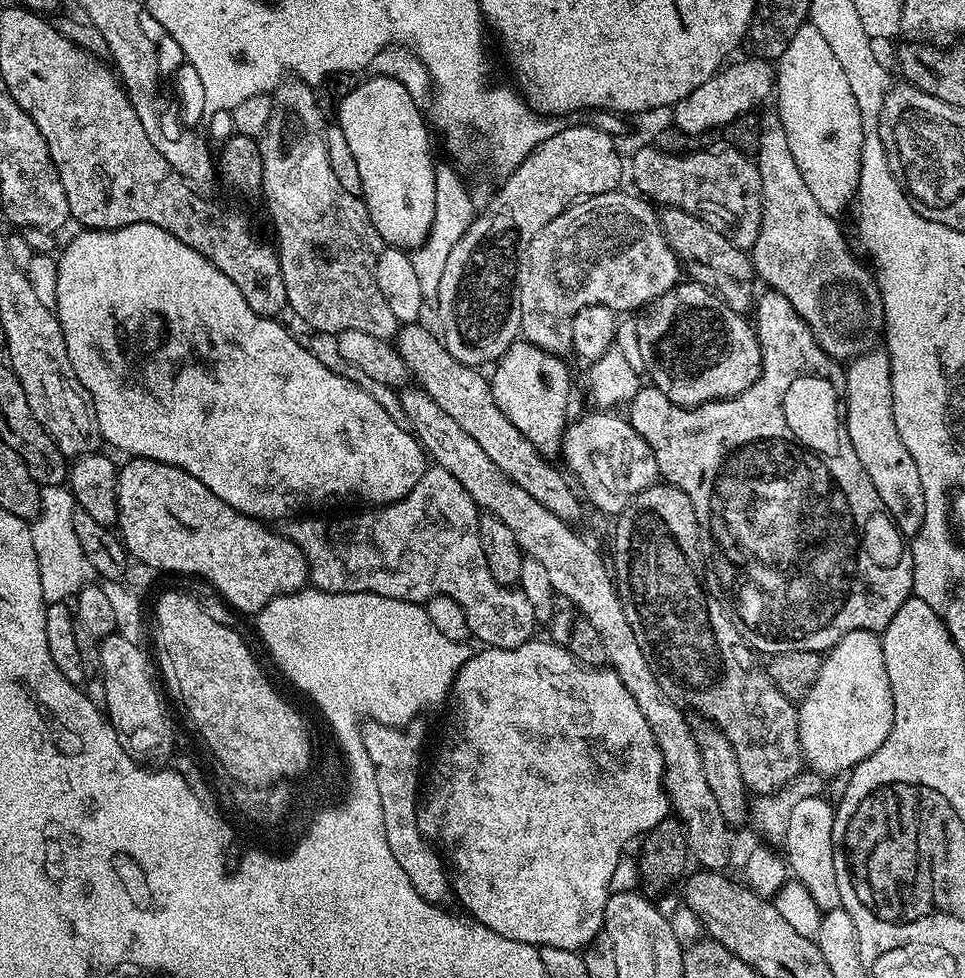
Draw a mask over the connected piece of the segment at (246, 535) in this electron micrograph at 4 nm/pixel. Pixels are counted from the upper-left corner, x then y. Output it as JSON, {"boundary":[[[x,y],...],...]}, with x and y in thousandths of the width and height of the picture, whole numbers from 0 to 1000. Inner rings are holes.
{"boundary":[[[137,468],[132,472],[134,474],[125,473],[120,483],[120,527],[122,529],[122,547],[138,574],[150,576],[151,579],[161,583],[171,581],[174,585],[204,585],[207,589],[216,589],[217,595],[225,601],[221,602],[249,628],[252,626],[258,626],[258,628],[270,626],[284,610],[310,605],[320,596],[319,576],[315,570],[315,564],[304,552],[298,551],[297,547],[290,545],[289,548],[288,545],[281,544],[278,541],[281,539],[275,538],[270,533],[262,532],[259,528],[252,528],[247,521],[242,521],[234,513],[230,513],[230,509],[226,509],[218,501],[213,501],[213,497],[209,497],[209,493],[205,493],[205,489],[193,485],[187,479],[169,474],[163,470]]]}

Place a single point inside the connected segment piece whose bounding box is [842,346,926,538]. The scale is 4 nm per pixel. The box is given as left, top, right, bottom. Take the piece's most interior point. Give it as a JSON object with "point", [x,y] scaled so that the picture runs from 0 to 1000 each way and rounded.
{"point":[899,413]}

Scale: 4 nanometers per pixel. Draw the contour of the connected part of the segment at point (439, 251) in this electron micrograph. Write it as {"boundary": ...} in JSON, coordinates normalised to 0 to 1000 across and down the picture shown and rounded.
{"boundary":[[[467,167],[456,168],[452,174],[452,189],[450,190],[450,227],[446,239],[439,245],[436,254],[426,259],[429,277],[433,280],[434,291],[440,308],[451,308],[454,301],[454,288],[458,288],[458,276],[462,276],[462,264],[466,264],[466,256],[475,252],[475,243],[483,239],[489,230],[491,216],[489,217],[489,200],[481,189],[481,184],[467,172]]]}

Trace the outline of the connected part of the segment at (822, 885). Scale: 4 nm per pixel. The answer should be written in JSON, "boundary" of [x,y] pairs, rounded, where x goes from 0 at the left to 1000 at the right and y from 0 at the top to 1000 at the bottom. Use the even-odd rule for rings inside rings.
{"boundary":[[[836,814],[823,824],[810,860],[820,895],[839,912],[852,934],[870,927],[868,894],[864,894],[864,836],[866,827],[854,814]]]}

